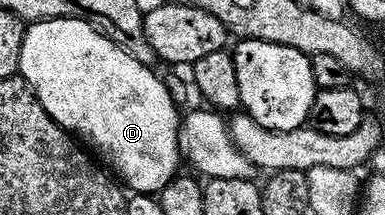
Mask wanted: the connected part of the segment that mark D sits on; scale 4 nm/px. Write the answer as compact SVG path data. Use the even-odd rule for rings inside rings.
M48 17L26 26L18 76L31 86L41 107L49 111L60 127L103 152L102 160L111 161L110 168L128 190L155 195L180 172L181 150L181 117L179 121L175 101L155 71L152 66L133 59L121 46L114 45L88 21L79 17Z

